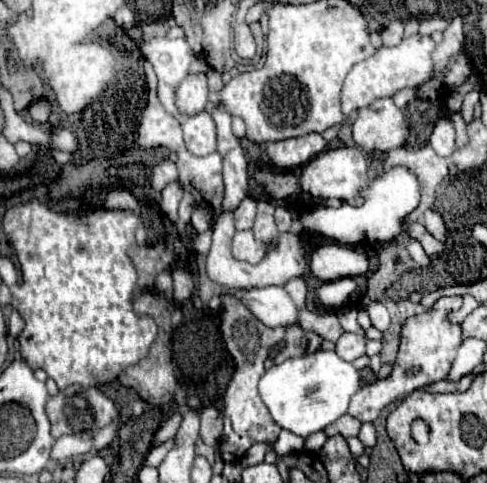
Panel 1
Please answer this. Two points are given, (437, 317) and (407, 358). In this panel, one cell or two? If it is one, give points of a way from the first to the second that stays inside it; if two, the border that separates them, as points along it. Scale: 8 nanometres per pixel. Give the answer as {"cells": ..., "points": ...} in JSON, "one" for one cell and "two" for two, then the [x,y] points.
{"cells":"one","points":[[422,337]]}

